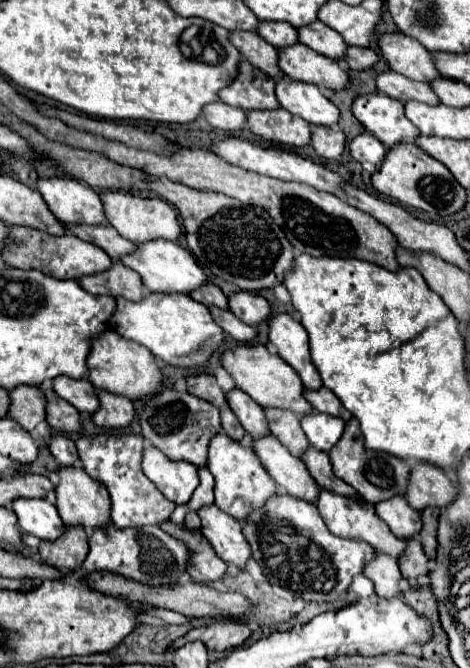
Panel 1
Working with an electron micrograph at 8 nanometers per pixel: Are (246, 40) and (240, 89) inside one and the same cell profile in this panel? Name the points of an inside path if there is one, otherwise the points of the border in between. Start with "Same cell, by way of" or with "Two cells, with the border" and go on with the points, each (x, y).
Two cells, with the border (242, 57), (246, 58), (252, 65), (254, 65), (254, 67), (260, 68), (262, 71), (265, 71), (268, 75), (271, 75), (273, 78), (275, 78)

